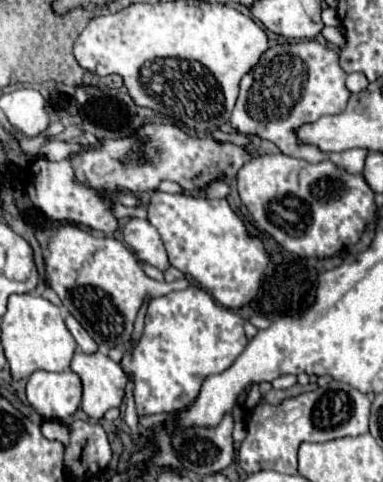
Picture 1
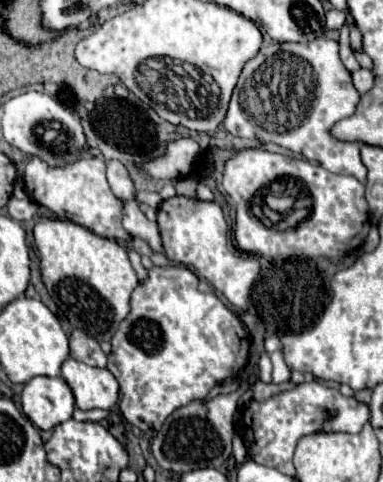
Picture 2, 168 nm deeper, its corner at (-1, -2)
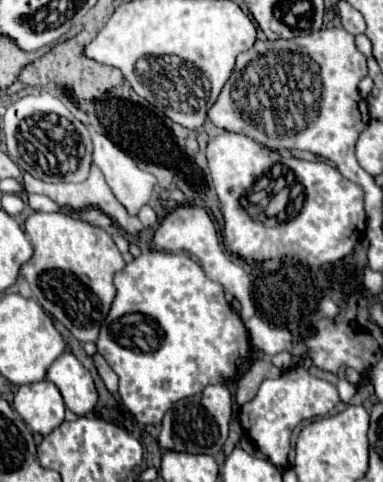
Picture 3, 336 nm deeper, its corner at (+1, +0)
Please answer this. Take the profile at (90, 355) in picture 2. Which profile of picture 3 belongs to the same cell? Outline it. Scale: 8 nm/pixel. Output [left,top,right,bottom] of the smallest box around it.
[93,355,119,393]

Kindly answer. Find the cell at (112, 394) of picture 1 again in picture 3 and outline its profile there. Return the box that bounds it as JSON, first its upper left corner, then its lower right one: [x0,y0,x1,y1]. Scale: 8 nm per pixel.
[47,353,97,415]

